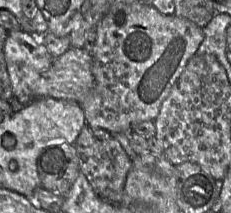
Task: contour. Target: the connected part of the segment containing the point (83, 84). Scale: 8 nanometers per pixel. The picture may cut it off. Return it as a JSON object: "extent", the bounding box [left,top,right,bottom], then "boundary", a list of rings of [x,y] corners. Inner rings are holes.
{"extent":[47,48,94,103],"boundary":[[[70,48],[63,55],[55,58],[47,72],[47,97],[72,100],[80,103],[94,84],[92,73],[93,58],[85,48]]]}

